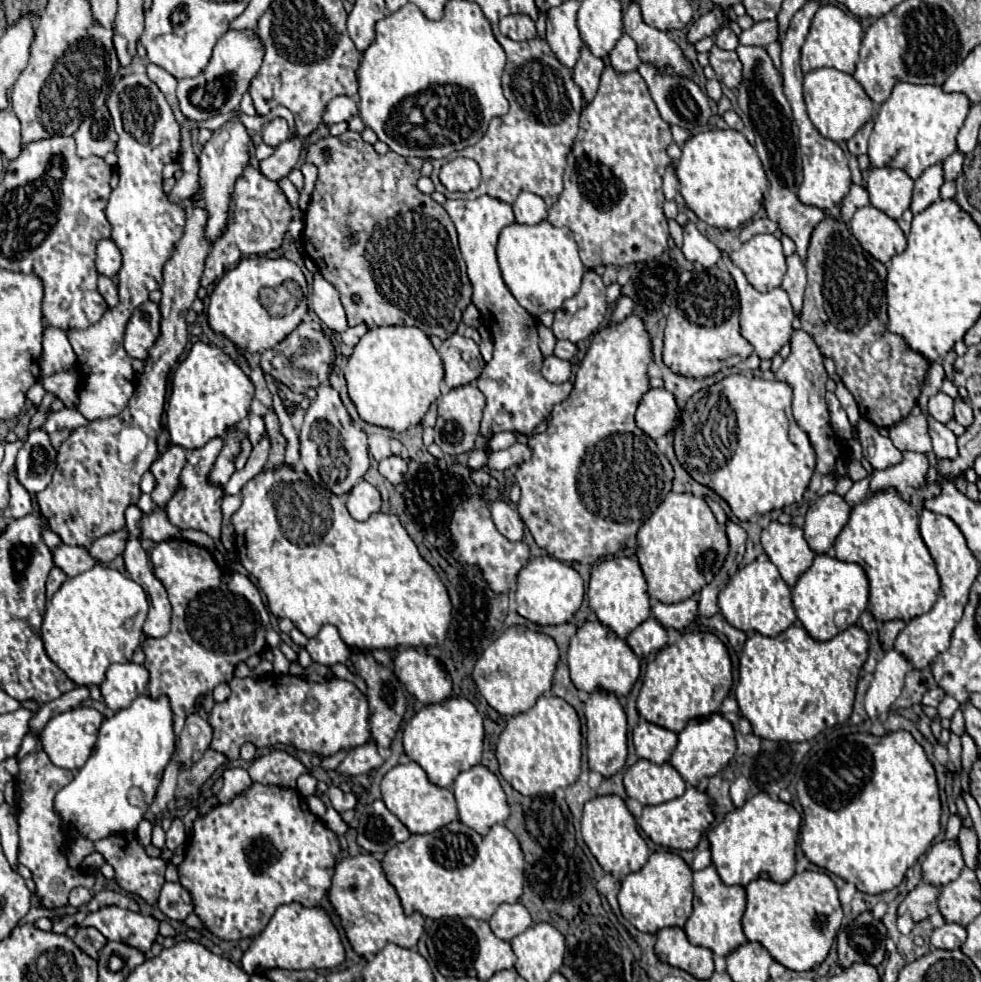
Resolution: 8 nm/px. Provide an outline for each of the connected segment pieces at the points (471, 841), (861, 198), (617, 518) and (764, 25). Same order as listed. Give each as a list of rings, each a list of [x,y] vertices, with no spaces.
[[[459,820],[431,834],[413,834],[393,846],[381,864],[407,916],[419,912],[435,920],[443,916],[489,920],[501,904],[515,904],[523,894],[523,852],[517,838],[501,824],[495,824],[487,836],[479,836]]]
[[[851,186],[849,194],[843,198],[841,202],[841,222],[849,222],[851,216],[855,214],[855,210],[863,208],[869,204],[869,198],[867,198],[867,190],[863,186]]]
[[[629,316],[617,326],[599,330],[575,374],[569,398],[553,408],[547,432],[529,440],[533,456],[519,466],[515,476],[521,488],[517,512],[533,534],[537,546],[555,560],[595,564],[601,558],[617,554],[621,548],[633,544],[641,524],[657,510],[667,492],[671,492],[673,468],[669,460],[633,420],[641,396],[649,390],[647,364],[651,358],[651,344],[639,318]]]
[[[766,20],[754,23],[748,30],[742,31],[739,43],[742,45],[766,47],[777,40],[777,22]]]

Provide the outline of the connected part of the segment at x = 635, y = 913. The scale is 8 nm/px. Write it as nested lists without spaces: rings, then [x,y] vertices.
[[[653,852],[649,862],[635,874],[629,874],[621,882],[619,890],[619,906],[625,920],[629,920],[639,932],[657,934],[661,928],[683,928],[691,916],[691,900],[693,900],[693,872],[683,862],[681,856],[673,852]]]

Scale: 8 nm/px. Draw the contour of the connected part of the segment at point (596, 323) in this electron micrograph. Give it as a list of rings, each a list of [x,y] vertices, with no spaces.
[[[593,270],[583,274],[581,290],[555,312],[553,334],[557,340],[581,342],[591,338],[603,324],[607,314],[605,284]]]

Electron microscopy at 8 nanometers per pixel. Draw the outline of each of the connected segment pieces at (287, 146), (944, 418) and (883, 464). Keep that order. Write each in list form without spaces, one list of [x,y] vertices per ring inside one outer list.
[[[291,136],[275,148],[273,156],[261,162],[259,170],[263,170],[263,174],[271,180],[281,180],[297,166],[303,148],[305,148],[305,140],[301,136]]]
[[[939,392],[937,396],[933,396],[933,398],[929,400],[929,414],[931,414],[935,420],[947,424],[949,420],[953,420],[953,406],[955,406],[953,398],[947,396],[947,394],[943,394],[943,392]]]
[[[867,420],[859,422],[859,442],[863,446],[863,456],[875,470],[891,468],[903,460],[903,454],[893,446],[893,442],[881,436],[877,428]]]

